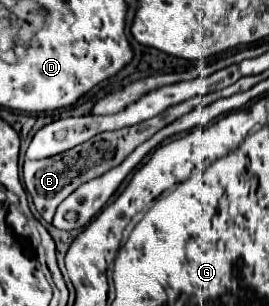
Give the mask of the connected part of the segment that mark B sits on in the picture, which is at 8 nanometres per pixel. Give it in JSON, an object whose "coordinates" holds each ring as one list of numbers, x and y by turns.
{"coordinates":[[185,102,183,108,181,106,173,106,169,110,165,110,163,114,149,118,137,126,129,126,129,128,121,128,115,132,105,132,105,134,97,134,97,138,91,138,89,142,85,142,85,146,75,146,73,150,67,150,65,154,57,154,53,158,45,158,45,160,25,160,23,166,23,182,25,188,29,190,33,204,37,208,37,212,45,218,45,222,53,220,53,214,57,210,57,206,73,192,77,190,81,184,109,172,111,168,119,166,141,142,149,140,157,130,165,128,169,122,173,122,175,118,179,118,181,114,185,114]]}

